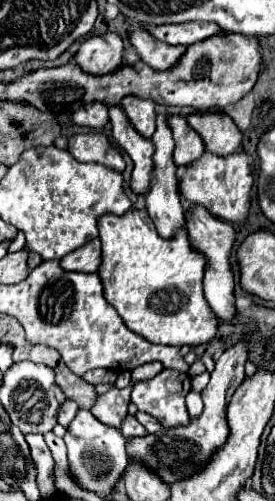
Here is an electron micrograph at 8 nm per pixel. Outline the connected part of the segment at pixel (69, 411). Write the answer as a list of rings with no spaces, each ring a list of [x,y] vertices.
[[[67,400],[67,402],[61,406],[61,410],[59,410],[59,424],[67,428],[67,426],[71,424],[71,420],[75,418],[77,412],[79,412],[79,406],[77,406],[73,400]]]

